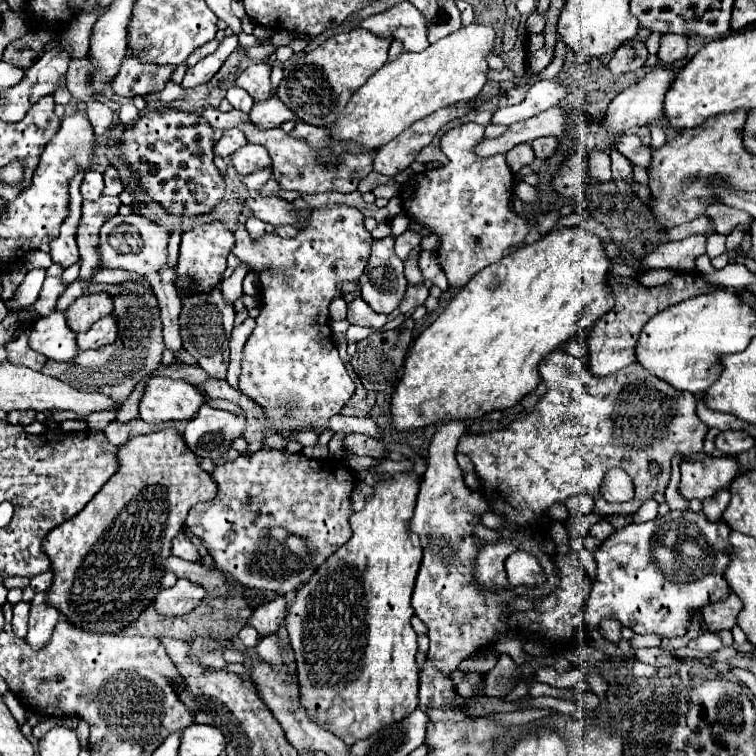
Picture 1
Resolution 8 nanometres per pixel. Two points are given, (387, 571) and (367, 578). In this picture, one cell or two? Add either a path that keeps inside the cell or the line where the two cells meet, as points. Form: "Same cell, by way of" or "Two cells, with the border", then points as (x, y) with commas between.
Same cell, by way of (377, 573)

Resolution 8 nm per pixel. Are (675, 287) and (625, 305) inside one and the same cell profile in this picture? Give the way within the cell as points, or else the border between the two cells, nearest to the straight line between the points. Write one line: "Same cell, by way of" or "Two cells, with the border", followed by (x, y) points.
Same cell, by way of (650, 298)

